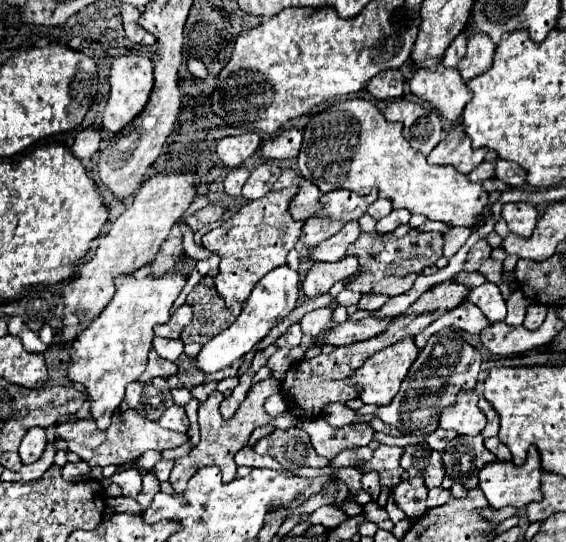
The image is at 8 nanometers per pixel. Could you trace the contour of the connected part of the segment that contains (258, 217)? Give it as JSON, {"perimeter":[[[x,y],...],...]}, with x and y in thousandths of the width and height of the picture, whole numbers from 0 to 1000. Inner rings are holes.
{"perimeter":[[[500,347],[493,354],[479,351],[465,365],[436,373],[426,380],[412,402],[398,406],[387,421],[359,432],[359,454],[390,472],[387,509],[380,513],[380,531],[401,565],[415,557],[433,557],[451,531],[451,524],[482,494],[500,491],[507,465],[525,450],[532,435],[532,410],[521,410],[507,391],[525,347]]]}

